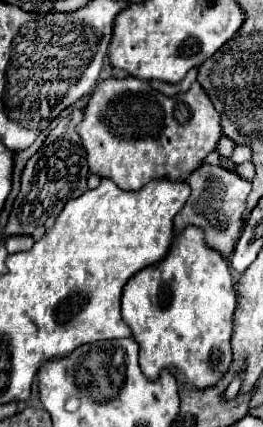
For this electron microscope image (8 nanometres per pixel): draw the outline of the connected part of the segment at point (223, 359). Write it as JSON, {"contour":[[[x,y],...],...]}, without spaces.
{"contour":[[[186,226],[180,236],[174,238],[168,254],[146,270],[136,272],[124,286],[122,294],[122,316],[132,328],[132,338],[140,344],[140,368],[148,378],[158,378],[160,370],[170,370],[178,384],[192,384],[196,388],[214,386],[224,378],[232,364],[232,314],[236,308],[234,280],[228,262],[222,254],[206,246],[202,230],[196,226]]]}

